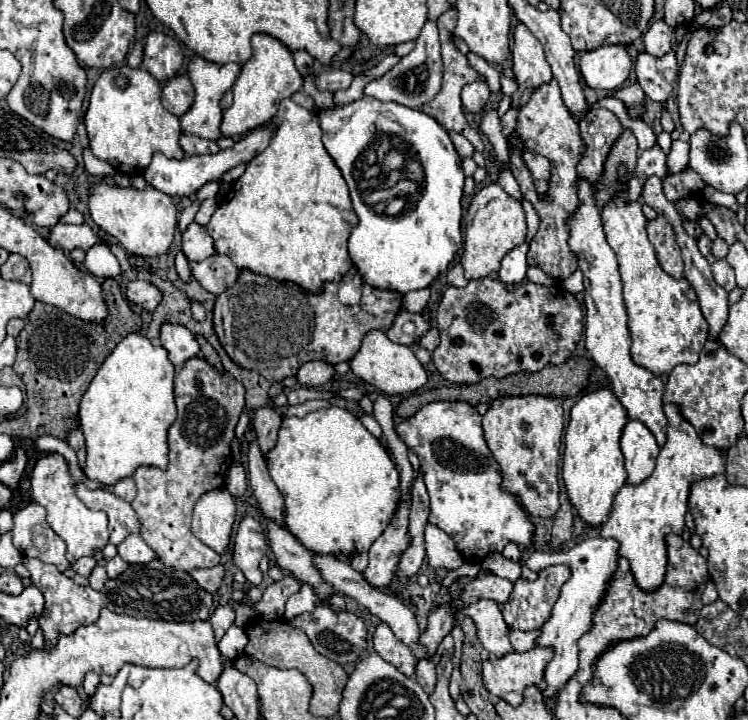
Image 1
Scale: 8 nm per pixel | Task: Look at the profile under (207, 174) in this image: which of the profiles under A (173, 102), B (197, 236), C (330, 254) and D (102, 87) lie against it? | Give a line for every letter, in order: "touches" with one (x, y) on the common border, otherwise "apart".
A: apart
B: apart
C: touches (267, 145)
D: touches (164, 155)

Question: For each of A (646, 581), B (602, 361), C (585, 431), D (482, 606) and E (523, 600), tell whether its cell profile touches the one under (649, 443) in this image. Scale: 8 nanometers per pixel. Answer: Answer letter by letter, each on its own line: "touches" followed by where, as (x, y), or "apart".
A: touches (650, 474)
B: touches (651, 432)
C: touches (622, 452)
D: apart
E: apart

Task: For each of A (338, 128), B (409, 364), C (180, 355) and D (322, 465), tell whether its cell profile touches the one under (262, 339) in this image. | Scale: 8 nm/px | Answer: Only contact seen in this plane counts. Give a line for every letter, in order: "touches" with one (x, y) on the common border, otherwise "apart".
A: touches (372, 285)
B: touches (362, 340)
C: apart
D: apart

